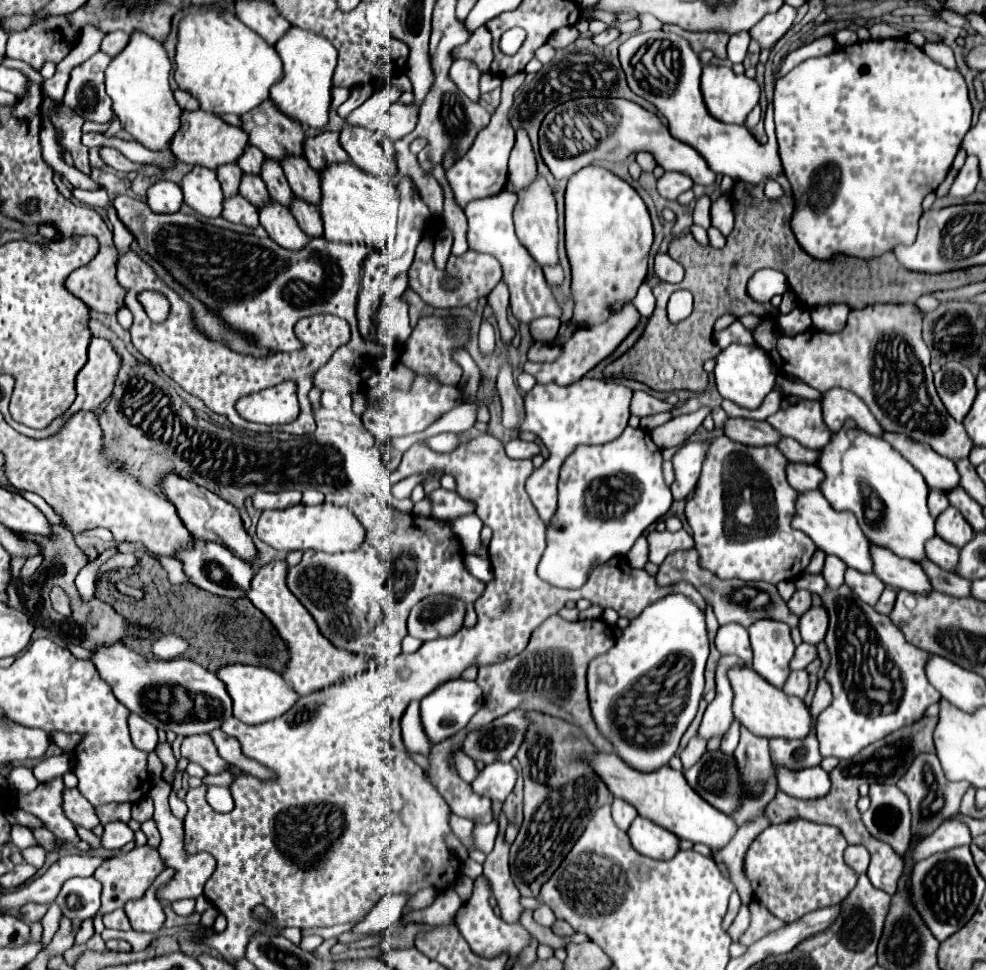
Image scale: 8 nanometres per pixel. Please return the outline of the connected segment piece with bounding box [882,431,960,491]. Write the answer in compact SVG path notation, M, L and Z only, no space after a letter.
M884 431L882 439L886 439L906 461L910 461L922 473L930 489L948 491L960 483L956 465L948 461L948 457L940 457L934 449L928 449L928 445L920 445L910 437L888 431Z

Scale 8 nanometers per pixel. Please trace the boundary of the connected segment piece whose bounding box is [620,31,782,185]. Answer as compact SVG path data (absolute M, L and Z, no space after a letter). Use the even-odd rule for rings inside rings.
M650 31L650 33L638 33L626 39L620 45L620 63L628 79L628 87L642 95L646 101L650 101L666 119L668 127L672 125L672 135L680 139L686 145L692 145L702 157L708 161L708 165L714 169L714 173L730 175L732 179L744 179L748 183L760 183L762 179L776 179L776 175L782 171L780 157L778 157L778 144L775 135L774 110L772 101L768 103L764 120L767 120L768 145L758 145L756 141L748 141L752 133L742 125L728 125L718 119L714 119L700 93L700 73L702 63L698 55L690 49L688 41L684 41L678 35L662 35L662 31ZM668 43L670 61L664 59L662 45ZM642 57L650 57L648 63L642 63Z

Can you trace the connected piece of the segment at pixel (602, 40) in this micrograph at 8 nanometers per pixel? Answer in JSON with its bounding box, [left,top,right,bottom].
[592,27,620,47]

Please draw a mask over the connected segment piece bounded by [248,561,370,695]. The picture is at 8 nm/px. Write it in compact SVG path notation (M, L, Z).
M272 561L268 565L262 565L254 573L250 591L248 591L248 599L272 621L272 625L276 627L276 631L288 645L288 669L284 669L284 673L282 673L284 681L298 695L308 695L312 691L324 689L324 687L344 679L344 677L350 677L354 673L368 669L370 667L368 659L342 651L320 635L316 621L312 619L308 609L304 609L304 605L300 605L300 601L296 597L292 597L292 591L286 587L286 573L288 573L286 561Z

